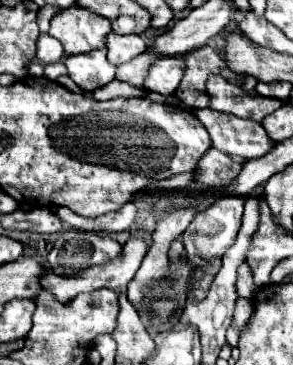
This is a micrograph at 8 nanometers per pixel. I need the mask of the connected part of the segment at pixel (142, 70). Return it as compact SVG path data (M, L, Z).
M142 53L138 57L134 57L132 61L120 65L116 69L116 79L118 81L126 81L130 85L140 86L144 83L144 77L148 73L148 65L152 63L152 55L148 53Z

